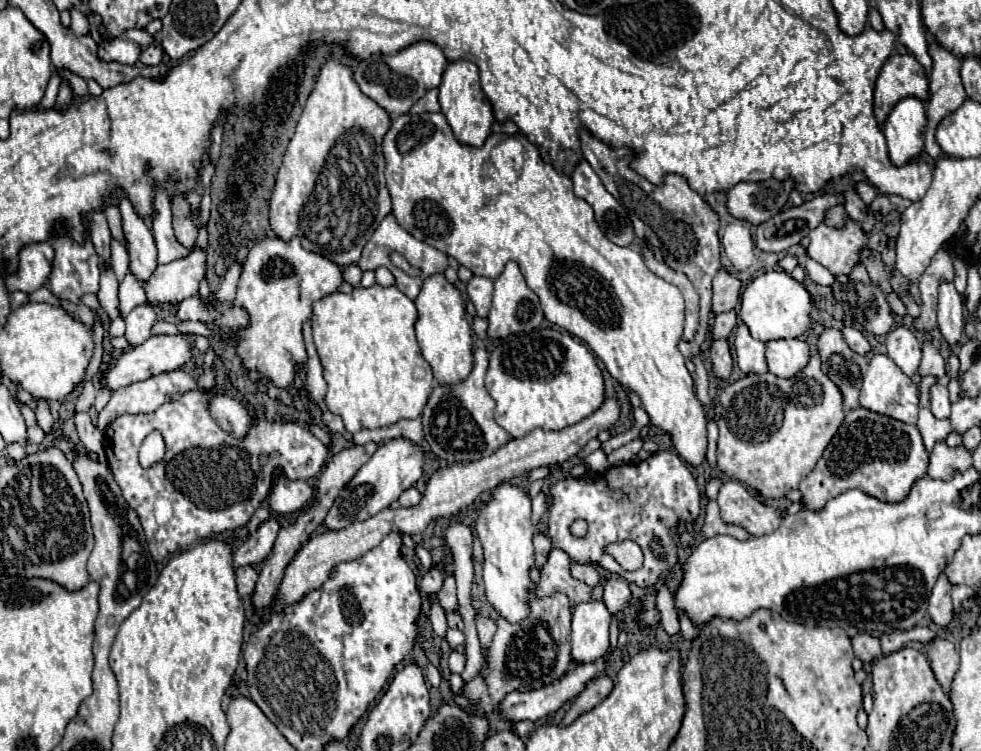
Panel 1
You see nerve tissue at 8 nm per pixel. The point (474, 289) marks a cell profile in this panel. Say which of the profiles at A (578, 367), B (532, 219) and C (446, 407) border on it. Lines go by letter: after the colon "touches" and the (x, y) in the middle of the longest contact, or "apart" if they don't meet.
A: apart
B: touches (483, 276)
C: apart

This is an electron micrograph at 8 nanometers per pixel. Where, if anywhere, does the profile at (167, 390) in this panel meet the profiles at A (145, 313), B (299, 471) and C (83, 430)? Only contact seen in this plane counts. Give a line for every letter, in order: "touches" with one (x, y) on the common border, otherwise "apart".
A: apart
B: touches (155, 409)
C: touches (97, 427)

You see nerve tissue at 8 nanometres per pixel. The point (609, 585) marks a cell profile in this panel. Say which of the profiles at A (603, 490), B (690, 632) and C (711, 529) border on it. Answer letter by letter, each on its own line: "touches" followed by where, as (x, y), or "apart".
A: touches (618, 577)
B: apart
C: apart

